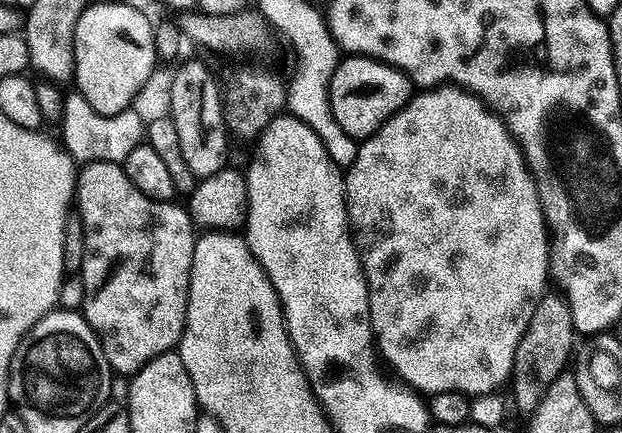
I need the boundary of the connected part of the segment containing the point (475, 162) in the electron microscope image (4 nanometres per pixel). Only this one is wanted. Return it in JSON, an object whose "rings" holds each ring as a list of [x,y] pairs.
{"rings":[[[438,85],[428,89],[421,89],[414,94],[413,98],[405,104],[403,109],[399,109],[384,123],[379,130],[373,135],[360,140],[355,161],[344,172],[345,177],[345,215],[349,218],[349,230],[353,236],[353,243],[357,247],[357,255],[361,259],[361,268],[365,274],[365,284],[369,290],[369,320],[373,326],[373,337],[377,345],[380,358],[393,366],[392,374],[396,376],[402,384],[408,385],[412,390],[420,393],[425,397],[432,397],[437,394],[461,394],[466,397],[476,397],[479,395],[491,395],[500,392],[501,386],[510,382],[513,374],[513,366],[516,363],[516,350],[519,349],[520,342],[523,341],[524,334],[531,325],[532,317],[535,315],[535,309],[540,301],[546,295],[548,283],[551,283],[551,234],[549,225],[545,221],[545,211],[539,201],[537,192],[537,182],[533,180],[533,174],[529,171],[528,164],[525,163],[525,154],[517,144],[509,126],[505,124],[501,116],[481,99],[480,96],[474,95],[472,91],[466,91],[464,87],[456,85]]]}

